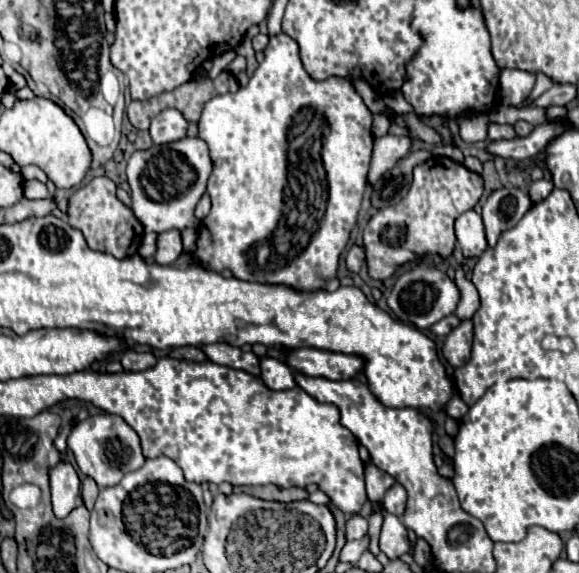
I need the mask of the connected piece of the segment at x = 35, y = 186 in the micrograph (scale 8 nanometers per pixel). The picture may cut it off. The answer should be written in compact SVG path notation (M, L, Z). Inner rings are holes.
M29 180L25 182L25 198L47 198L49 192L45 188L45 184L41 184L39 180Z

